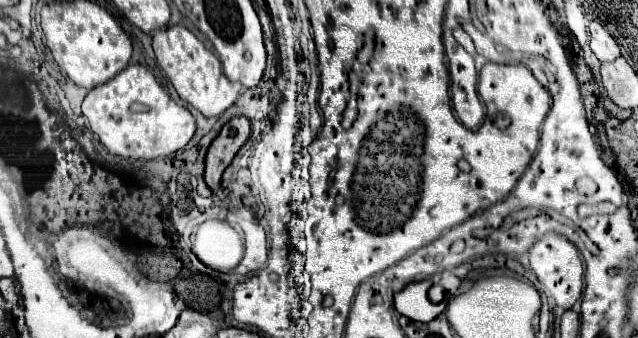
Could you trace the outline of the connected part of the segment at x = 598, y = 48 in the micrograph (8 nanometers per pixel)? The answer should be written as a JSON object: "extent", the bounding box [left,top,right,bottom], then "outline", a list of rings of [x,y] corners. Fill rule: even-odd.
{"extent":[590,21,620,63],"outline":[[[598,21],[590,23],[590,49],[602,63],[614,61],[616,57],[620,57],[620,47]]]}

